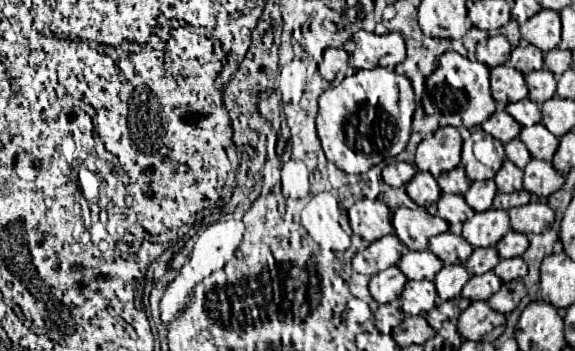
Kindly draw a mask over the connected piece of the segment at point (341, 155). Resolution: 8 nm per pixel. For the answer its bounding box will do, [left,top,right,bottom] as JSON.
[316,66,414,174]

